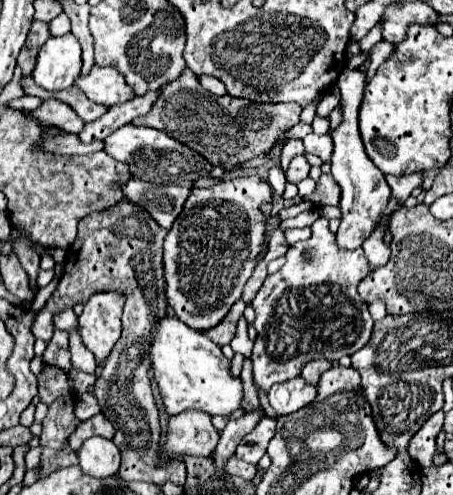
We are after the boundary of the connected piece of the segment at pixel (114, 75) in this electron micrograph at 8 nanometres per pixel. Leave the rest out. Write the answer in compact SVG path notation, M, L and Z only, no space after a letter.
M94 65L88 75L80 75L74 85L94 103L100 105L118 105L132 99L132 89L126 85L124 77L110 67Z

